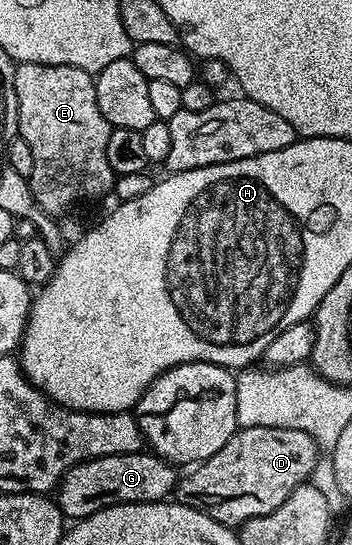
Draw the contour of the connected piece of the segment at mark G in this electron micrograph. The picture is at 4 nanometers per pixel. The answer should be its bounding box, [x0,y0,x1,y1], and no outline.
[55,451,178,522]

